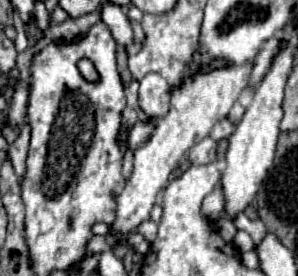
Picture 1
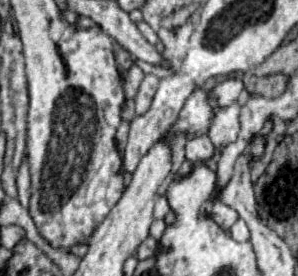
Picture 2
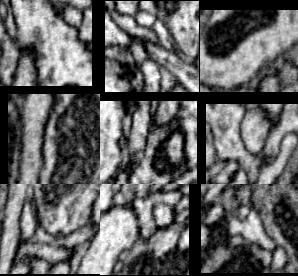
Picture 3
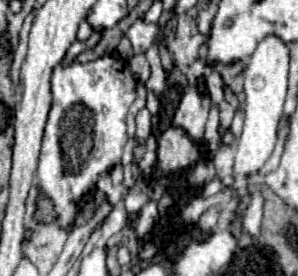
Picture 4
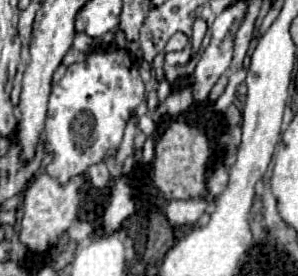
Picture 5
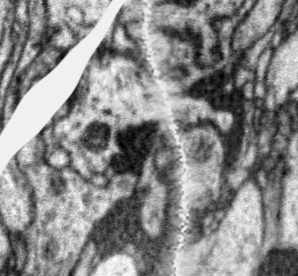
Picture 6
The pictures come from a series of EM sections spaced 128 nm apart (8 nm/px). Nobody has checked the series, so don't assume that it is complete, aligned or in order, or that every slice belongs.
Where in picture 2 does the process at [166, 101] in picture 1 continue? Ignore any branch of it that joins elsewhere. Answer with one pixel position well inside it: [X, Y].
[148, 89]

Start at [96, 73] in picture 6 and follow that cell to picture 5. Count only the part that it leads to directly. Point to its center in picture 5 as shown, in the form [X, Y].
[88, 109]

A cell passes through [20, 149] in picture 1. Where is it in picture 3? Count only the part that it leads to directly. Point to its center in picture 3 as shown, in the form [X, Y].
[29, 220]

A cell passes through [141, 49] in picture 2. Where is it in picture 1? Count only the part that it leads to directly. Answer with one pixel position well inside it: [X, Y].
[115, 18]

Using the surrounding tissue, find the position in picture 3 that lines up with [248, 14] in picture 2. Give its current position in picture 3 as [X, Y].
[249, 24]

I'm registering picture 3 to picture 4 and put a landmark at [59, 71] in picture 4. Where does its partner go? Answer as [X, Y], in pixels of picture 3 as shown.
[51, 65]

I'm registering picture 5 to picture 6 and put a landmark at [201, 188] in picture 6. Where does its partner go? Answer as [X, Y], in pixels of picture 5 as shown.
[190, 182]

